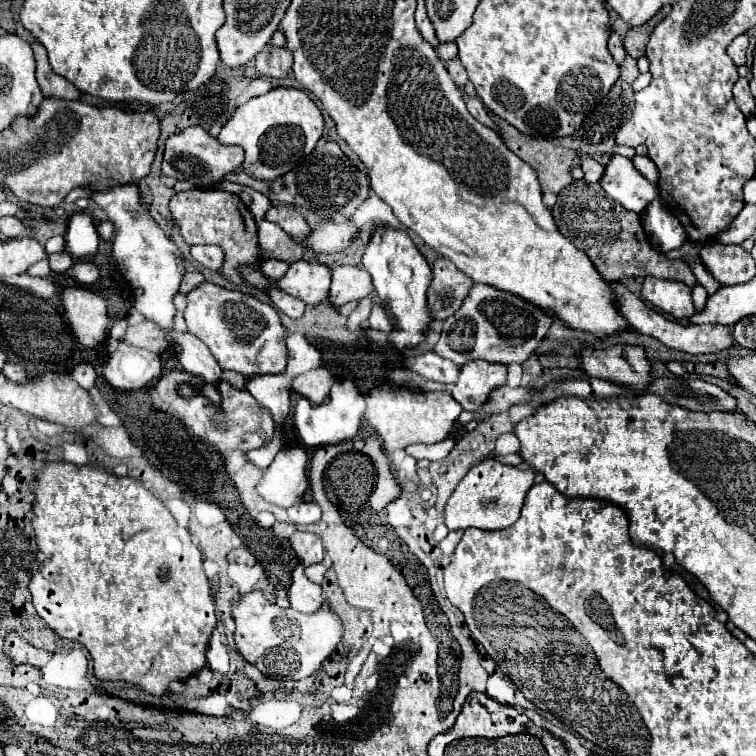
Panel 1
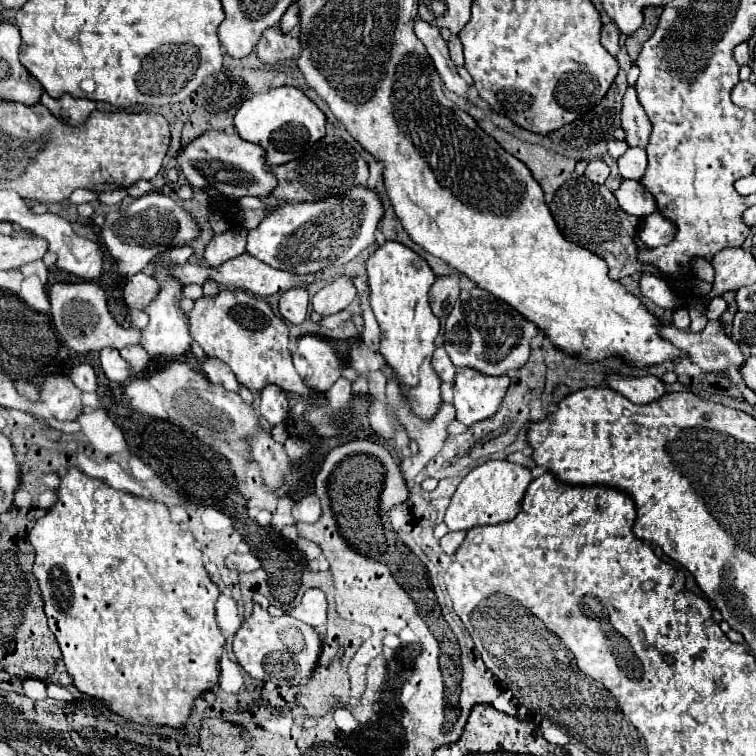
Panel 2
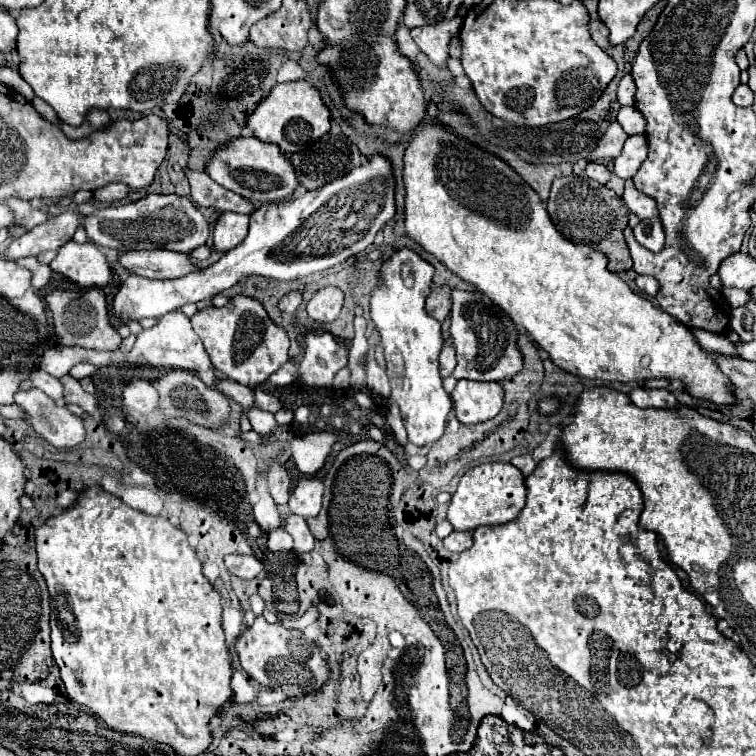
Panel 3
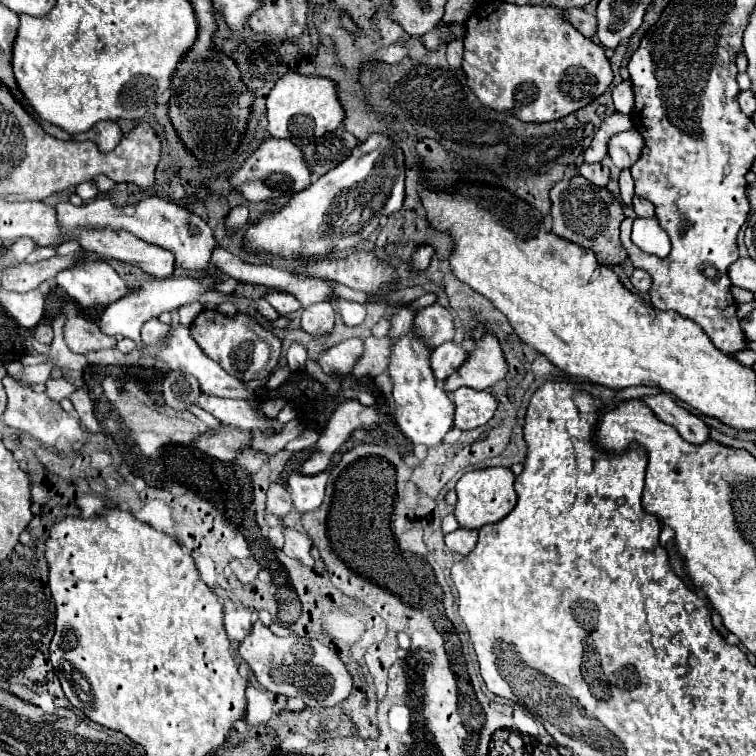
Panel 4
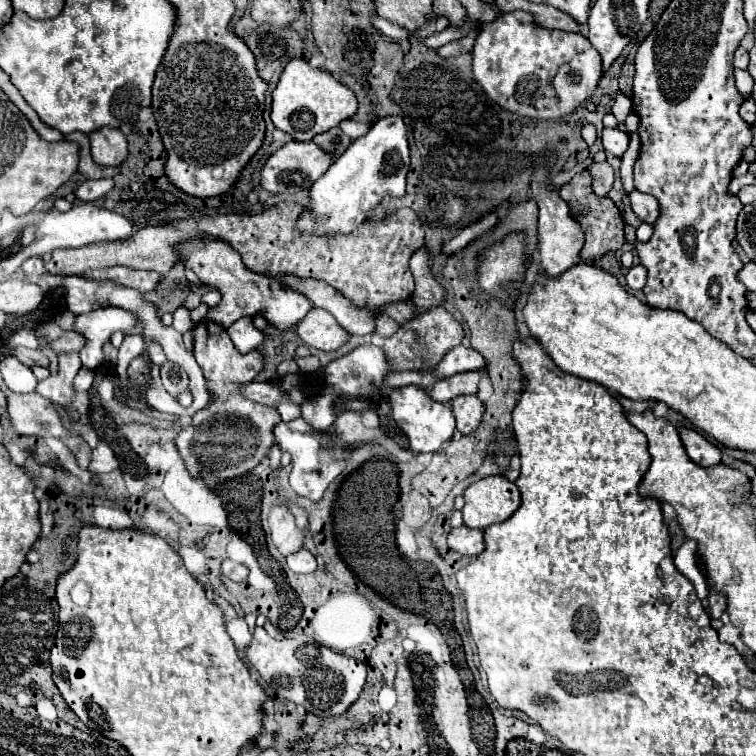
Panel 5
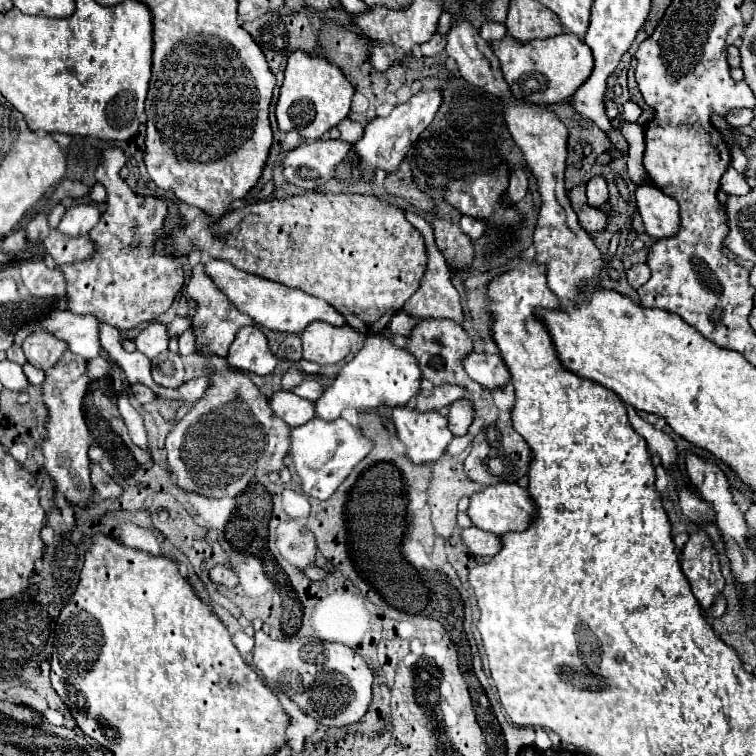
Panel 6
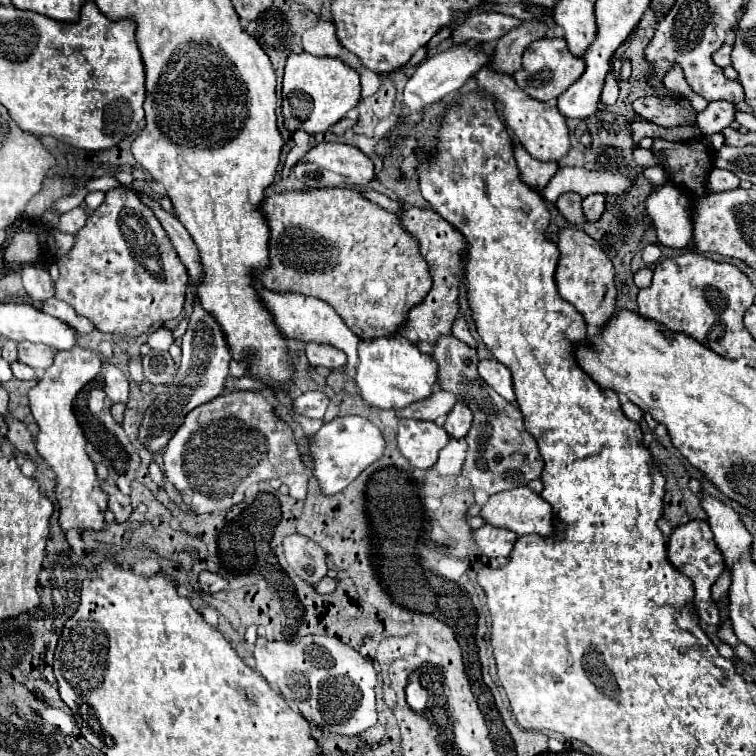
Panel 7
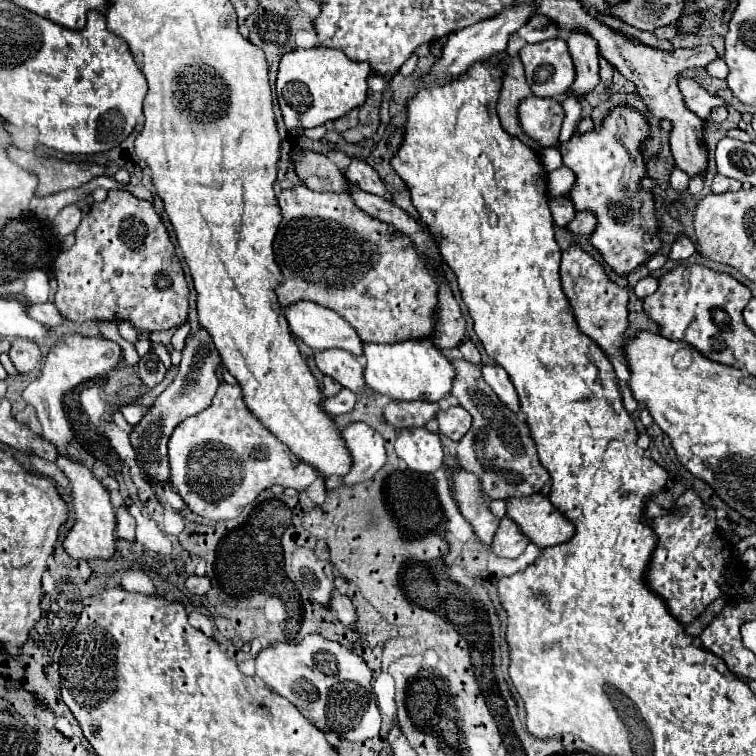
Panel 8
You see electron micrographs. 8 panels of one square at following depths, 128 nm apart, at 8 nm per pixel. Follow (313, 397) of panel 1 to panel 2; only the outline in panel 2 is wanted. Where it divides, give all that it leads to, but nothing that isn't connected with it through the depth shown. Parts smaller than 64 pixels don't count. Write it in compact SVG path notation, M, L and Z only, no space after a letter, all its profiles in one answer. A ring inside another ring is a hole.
M222 290L216 298L200 298L188 314L190 334L200 348L232 368L238 382L250 392L260 392L266 384L276 384L286 392L314 394L298 376L288 350L288 326L258 296L242 290Z

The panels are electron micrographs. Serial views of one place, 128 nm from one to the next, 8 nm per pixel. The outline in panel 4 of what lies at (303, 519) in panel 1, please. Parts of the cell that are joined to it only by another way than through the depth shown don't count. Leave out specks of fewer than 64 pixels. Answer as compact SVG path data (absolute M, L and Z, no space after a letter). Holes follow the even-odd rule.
M324 470L316 476L292 472L288 476L288 488L292 494L294 508L300 512L308 512L308 510L318 508L322 504L322 498L324 498L324 486L326 486L328 476L330 476L328 470Z

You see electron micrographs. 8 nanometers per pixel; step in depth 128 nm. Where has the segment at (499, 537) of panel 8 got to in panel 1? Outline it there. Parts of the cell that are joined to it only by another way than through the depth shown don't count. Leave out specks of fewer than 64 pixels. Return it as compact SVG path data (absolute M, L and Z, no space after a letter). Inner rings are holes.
M450 532L442 542L440 542L440 548L444 550L444 554L452 554L454 552L454 548L456 548L456 544L460 542L460 538L462 538L462 532Z

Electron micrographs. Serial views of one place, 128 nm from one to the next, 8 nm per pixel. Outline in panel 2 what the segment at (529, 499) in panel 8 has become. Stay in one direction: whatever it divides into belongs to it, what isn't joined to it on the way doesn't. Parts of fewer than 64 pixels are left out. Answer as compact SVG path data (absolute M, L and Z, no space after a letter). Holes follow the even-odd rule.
M488 460L476 466L474 470L470 470L462 478L462 482L458 484L458 490L450 500L444 522L450 530L468 530L474 526L508 522L516 518L516 514L520 512L522 508L520 502L530 482L532 482L532 476L528 468L520 464L512 464L508 460Z

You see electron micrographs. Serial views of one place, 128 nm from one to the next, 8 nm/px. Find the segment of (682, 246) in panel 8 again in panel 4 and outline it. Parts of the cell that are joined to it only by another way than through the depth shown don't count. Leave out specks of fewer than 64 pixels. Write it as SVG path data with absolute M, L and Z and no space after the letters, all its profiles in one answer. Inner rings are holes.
M634 196L632 208L634 208L634 212L636 212L640 218L654 218L654 204L652 204L650 200L646 200L646 198Z

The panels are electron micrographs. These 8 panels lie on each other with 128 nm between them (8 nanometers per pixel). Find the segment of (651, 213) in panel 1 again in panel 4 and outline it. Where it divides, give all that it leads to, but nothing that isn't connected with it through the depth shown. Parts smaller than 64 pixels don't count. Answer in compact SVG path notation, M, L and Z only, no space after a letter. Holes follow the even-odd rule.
M636 218L632 228L632 242L644 252L664 258L670 252L670 238L660 228L656 218Z

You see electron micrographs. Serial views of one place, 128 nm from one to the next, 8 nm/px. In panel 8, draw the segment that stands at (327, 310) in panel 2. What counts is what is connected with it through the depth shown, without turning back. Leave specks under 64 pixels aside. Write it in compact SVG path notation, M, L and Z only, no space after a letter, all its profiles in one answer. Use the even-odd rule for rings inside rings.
M322 350L316 352L316 366L324 376L334 378L344 388L354 390L356 394L366 386L364 382L364 368L360 366L358 358L346 350Z

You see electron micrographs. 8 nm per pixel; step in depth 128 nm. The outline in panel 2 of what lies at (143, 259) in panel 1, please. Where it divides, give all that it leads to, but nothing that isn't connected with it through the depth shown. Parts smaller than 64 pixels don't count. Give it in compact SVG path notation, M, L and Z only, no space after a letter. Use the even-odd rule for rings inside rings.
M178 246L178 248L172 248L160 256L154 258L152 262L152 276L160 282L162 290L160 294L156 296L156 300L144 310L148 316L150 316L150 324L142 330L142 336L140 336L140 346L150 352L150 356L182 356L182 354L188 354L190 352L190 344L192 344L192 338L190 338L190 326L188 326L188 316L186 312L182 312L180 308L180 284L178 280L172 280L168 276L168 270L162 270L162 268L168 268L170 264L184 264L190 256L194 253L192 246Z

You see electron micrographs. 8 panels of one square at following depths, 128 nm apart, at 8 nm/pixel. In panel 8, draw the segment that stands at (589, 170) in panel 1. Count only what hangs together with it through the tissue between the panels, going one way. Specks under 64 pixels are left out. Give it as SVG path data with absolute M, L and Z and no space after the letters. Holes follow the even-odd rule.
M578 212L576 218L566 226L572 234L590 234L596 226L596 216L592 212Z

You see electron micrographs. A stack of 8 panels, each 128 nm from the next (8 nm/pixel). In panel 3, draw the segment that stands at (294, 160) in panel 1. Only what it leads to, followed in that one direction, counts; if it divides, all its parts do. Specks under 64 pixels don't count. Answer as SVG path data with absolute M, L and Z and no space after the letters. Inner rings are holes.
M296 80L278 84L248 116L248 126L260 140L278 144L284 154L294 154L330 130L330 110L318 88L314 88L308 80Z

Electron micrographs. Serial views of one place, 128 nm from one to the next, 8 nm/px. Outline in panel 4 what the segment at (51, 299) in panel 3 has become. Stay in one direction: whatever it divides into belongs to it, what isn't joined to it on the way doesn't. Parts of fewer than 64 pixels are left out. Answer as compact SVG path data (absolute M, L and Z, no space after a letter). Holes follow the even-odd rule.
M64 302L62 312L68 316L68 322L64 326L66 328L64 336L66 336L66 344L72 352L88 354L88 352L96 352L96 350L116 348L116 338L102 334L98 330L96 322L82 316L82 310L74 302Z

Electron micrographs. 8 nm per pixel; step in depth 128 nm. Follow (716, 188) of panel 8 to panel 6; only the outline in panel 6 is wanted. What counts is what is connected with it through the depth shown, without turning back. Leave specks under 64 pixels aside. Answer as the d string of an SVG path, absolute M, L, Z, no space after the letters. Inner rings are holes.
M730 166L728 172L724 172L724 176L722 176L720 190L724 190L726 194L742 196L742 194L746 194L750 188L748 188L748 184L746 184L746 178L744 178L738 170L734 170L734 168Z

